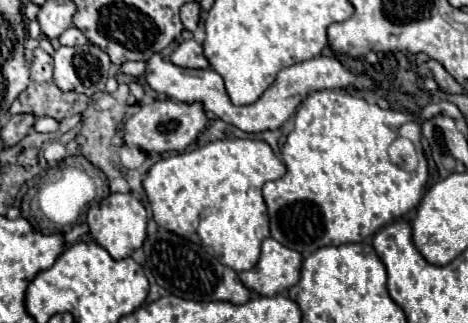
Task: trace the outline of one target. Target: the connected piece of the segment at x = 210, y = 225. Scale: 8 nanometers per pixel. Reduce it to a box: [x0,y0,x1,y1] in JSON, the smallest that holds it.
[143,138,287,272]

